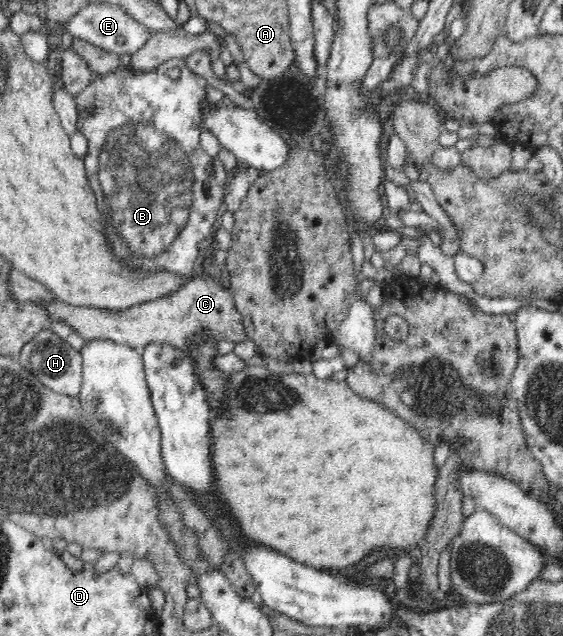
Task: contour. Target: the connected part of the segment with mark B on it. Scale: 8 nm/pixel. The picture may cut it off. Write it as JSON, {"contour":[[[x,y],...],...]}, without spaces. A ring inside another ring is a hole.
{"contour":[[[185,57],[173,58],[165,61],[163,64],[151,68],[145,74],[133,74],[130,76],[128,72],[115,72],[115,74],[96,75],[87,85],[83,92],[75,96],[75,102],[78,110],[78,130],[84,134],[88,141],[88,150],[83,157],[87,177],[89,177],[89,185],[93,187],[93,193],[96,194],[97,206],[105,216],[105,231],[109,238],[109,247],[117,256],[117,260],[121,260],[127,266],[131,266],[139,272],[157,272],[157,269],[166,270],[166,272],[177,273],[178,276],[189,278],[199,271],[200,260],[202,259],[203,246],[207,244],[213,237],[215,228],[219,224],[220,213],[224,205],[224,197],[226,196],[226,187],[228,184],[229,174],[225,171],[225,167],[220,164],[218,157],[211,157],[205,153],[205,148],[200,148],[201,130],[203,130],[203,108],[207,102],[207,80],[203,76],[197,75],[187,66]],[[177,66],[179,68],[179,78],[173,80],[167,70]],[[215,163],[215,173],[208,175],[205,170],[207,164]]]}

